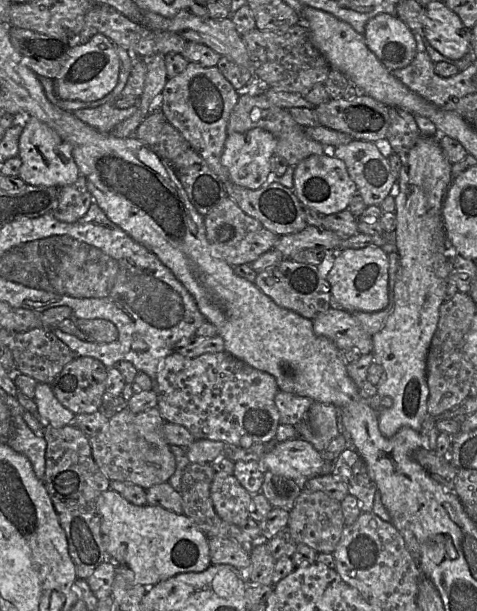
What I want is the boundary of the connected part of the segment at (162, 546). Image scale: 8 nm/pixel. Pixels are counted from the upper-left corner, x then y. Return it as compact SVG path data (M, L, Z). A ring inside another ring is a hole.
M107 490L99 496L97 508L101 516L101 532L108 560L128 566L138 584L151 587L178 574L202 572L212 564L208 537L185 514L176 514L158 506L134 505L114 490Z

